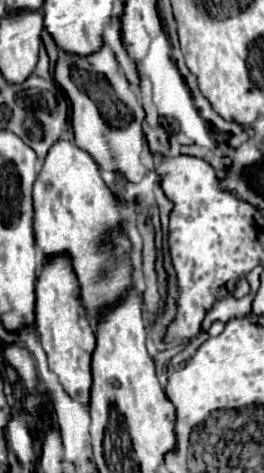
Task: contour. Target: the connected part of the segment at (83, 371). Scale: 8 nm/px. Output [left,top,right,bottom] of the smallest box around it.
[36,258,96,406]

